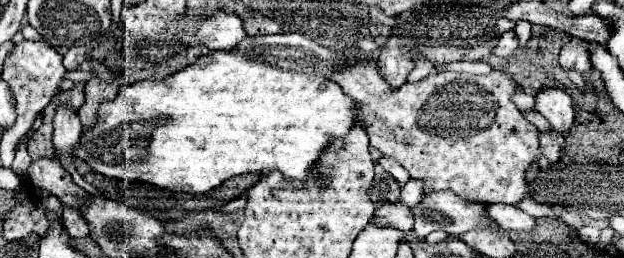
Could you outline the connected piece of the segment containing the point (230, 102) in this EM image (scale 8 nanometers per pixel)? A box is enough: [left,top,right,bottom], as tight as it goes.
[75,34,377,194]

